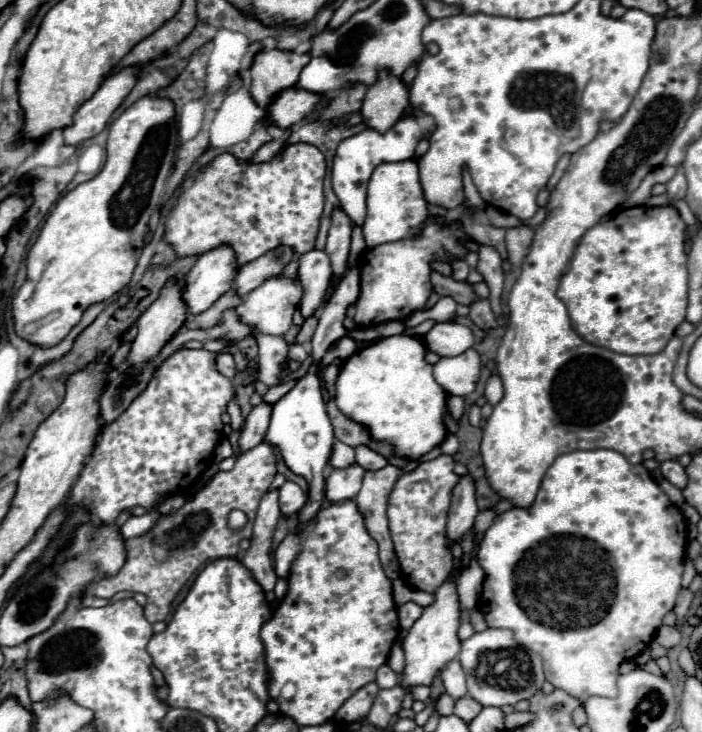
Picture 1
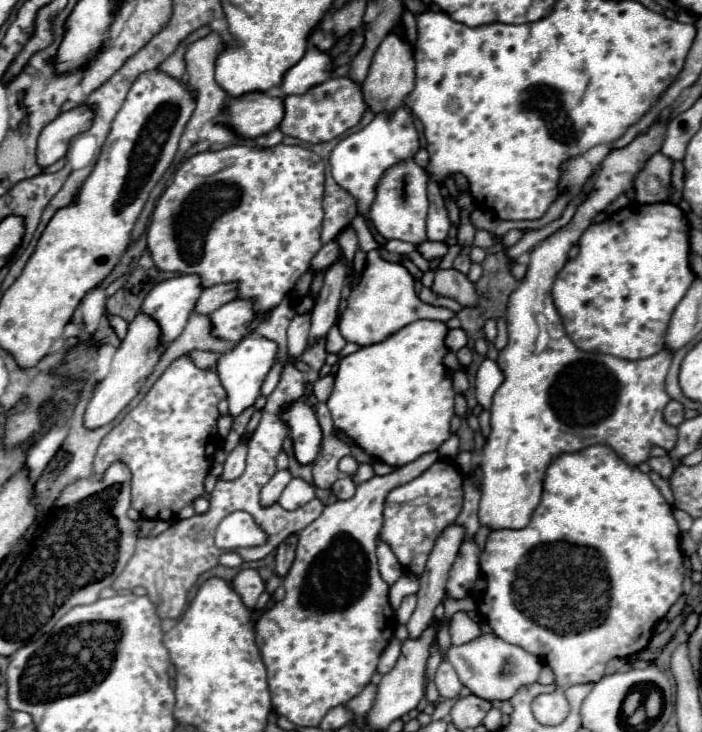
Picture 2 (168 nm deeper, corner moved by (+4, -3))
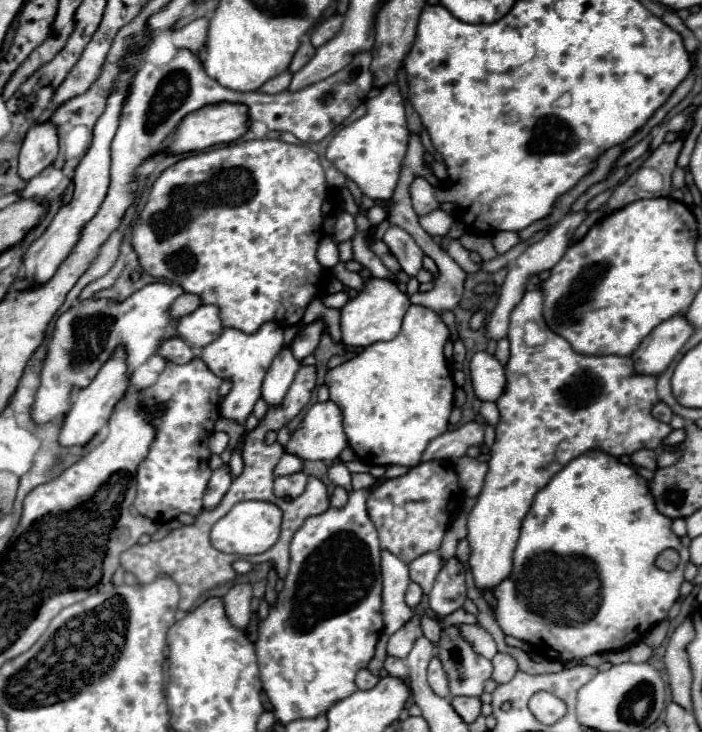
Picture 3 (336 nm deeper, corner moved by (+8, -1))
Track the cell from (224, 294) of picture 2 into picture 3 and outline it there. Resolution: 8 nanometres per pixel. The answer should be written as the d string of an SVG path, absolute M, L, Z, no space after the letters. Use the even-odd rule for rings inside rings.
M184 293L170 307L170 315L172 317L186 317L186 315L194 313L194 309L198 309L200 305L202 305L202 301L198 301L198 297L194 297L192 293Z

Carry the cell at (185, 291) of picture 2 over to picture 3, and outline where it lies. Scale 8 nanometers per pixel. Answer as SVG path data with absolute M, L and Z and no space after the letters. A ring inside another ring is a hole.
M162 281L150 283L130 295L122 303L108 299L86 299L70 307L56 321L54 335L48 343L48 355L44 359L42 383L32 405L32 419L36 423L48 423L68 413L68 395L72 387L86 387L96 377L100 367L108 361L118 345L126 347L128 371L134 373L138 365L158 353L158 345L164 341L164 329L172 321L170 305L184 293L180 285L168 285Z

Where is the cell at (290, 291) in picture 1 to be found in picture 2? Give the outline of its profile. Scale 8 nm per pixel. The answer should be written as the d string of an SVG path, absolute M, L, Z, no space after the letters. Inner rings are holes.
M234 299L214 313L210 313L212 331L210 335L228 343L238 343L242 335L248 335L252 331L246 331L246 323L254 319L254 311L250 311L250 303L242 303L242 299Z

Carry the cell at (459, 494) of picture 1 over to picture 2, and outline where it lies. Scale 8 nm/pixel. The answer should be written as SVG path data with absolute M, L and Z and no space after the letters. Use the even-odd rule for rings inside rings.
M450 525L446 531L438 537L426 569L420 577L420 591L418 591L418 607L414 609L410 621L406 623L408 637L416 639L422 635L422 631L432 623L434 609L444 599L444 585L446 575L450 573L450 567L458 555L458 547L464 541L464 529L460 525Z

